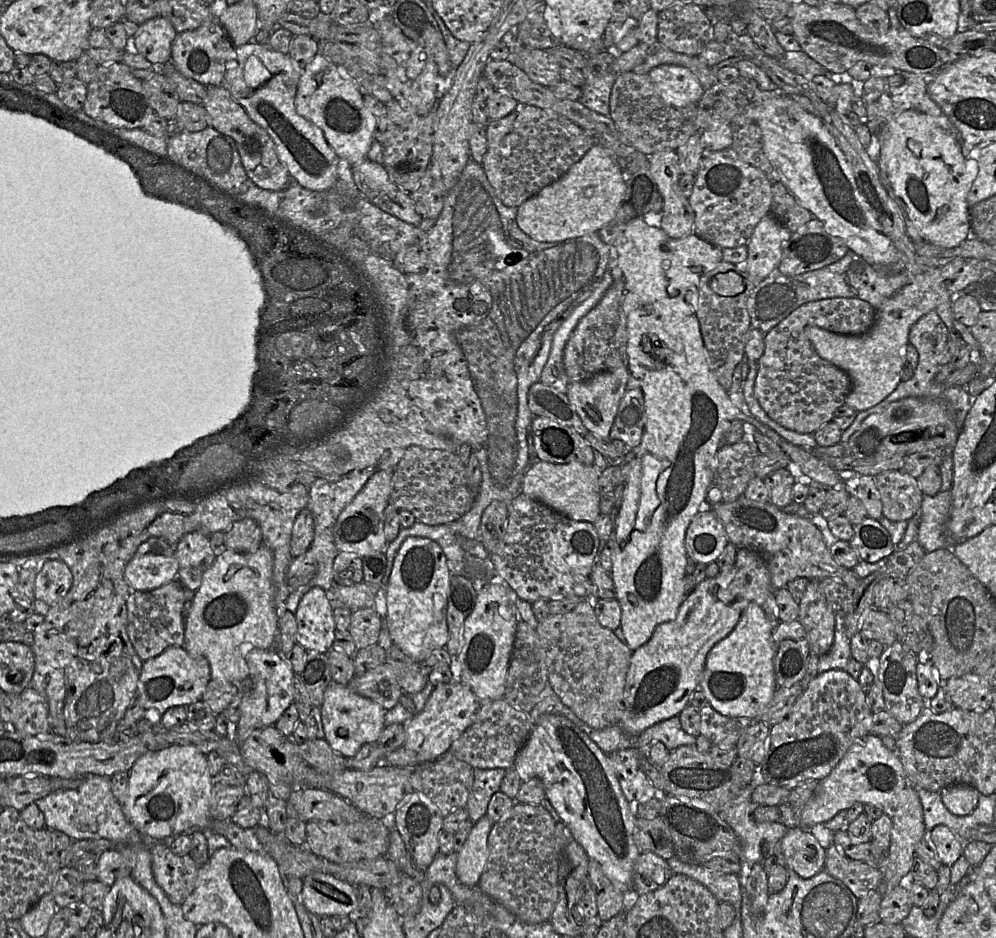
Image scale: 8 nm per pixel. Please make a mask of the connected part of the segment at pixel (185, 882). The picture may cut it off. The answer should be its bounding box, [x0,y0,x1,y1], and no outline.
[150,841,200,905]

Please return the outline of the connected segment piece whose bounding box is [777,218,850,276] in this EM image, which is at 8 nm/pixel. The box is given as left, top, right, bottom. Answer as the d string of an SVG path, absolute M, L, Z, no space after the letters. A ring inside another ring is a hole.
M813 218L793 232L785 243L777 271L796 276L832 264L849 251L842 239L829 234L823 223Z

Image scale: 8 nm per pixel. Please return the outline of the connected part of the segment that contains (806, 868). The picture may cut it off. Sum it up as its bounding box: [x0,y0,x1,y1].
[781,828,826,879]

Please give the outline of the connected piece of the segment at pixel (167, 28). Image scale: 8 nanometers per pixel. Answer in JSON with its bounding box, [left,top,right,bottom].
[130,15,176,67]

